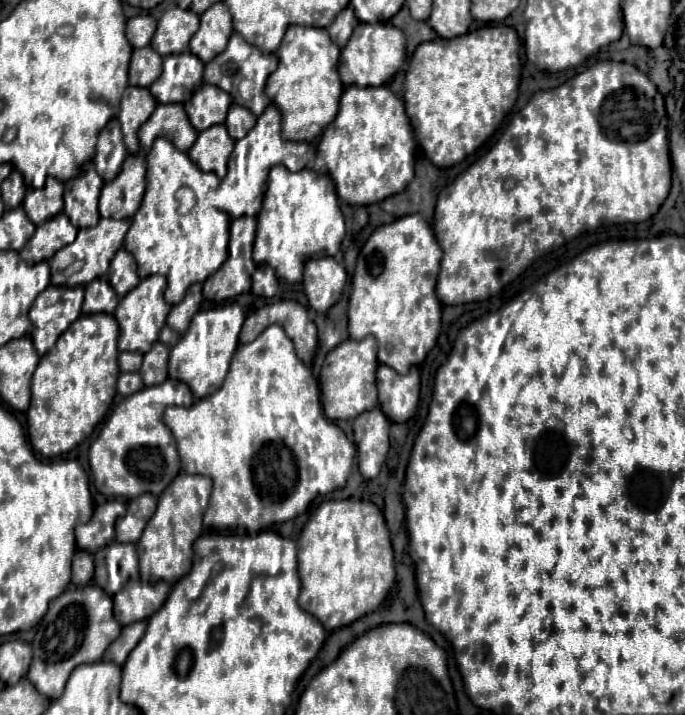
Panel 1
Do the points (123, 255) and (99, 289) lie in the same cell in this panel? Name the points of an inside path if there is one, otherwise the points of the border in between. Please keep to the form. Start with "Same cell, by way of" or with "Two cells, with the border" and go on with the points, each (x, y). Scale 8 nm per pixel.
Two cells, with the border (106, 276), (106, 278), (110, 281), (112, 288), (114, 288), (114, 290), (117, 292), (117, 295), (121, 299)

